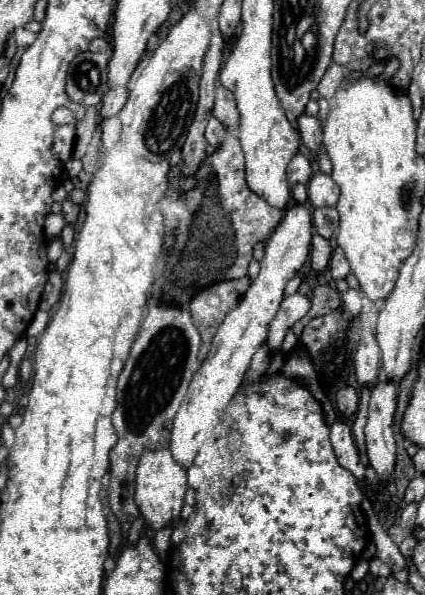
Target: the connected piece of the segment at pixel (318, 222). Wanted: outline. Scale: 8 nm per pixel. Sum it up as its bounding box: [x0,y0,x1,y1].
[313,208,339,240]

